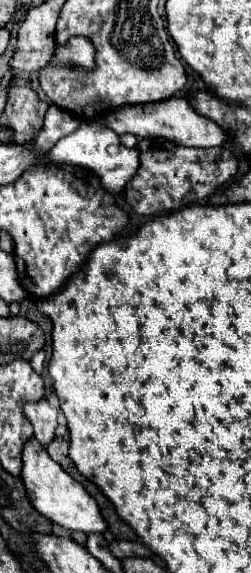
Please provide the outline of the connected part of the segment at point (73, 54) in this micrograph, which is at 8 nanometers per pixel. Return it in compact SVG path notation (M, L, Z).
M71 37L67 45L57 45L57 51L49 65L77 65L83 69L93 69L95 49L85 37Z

